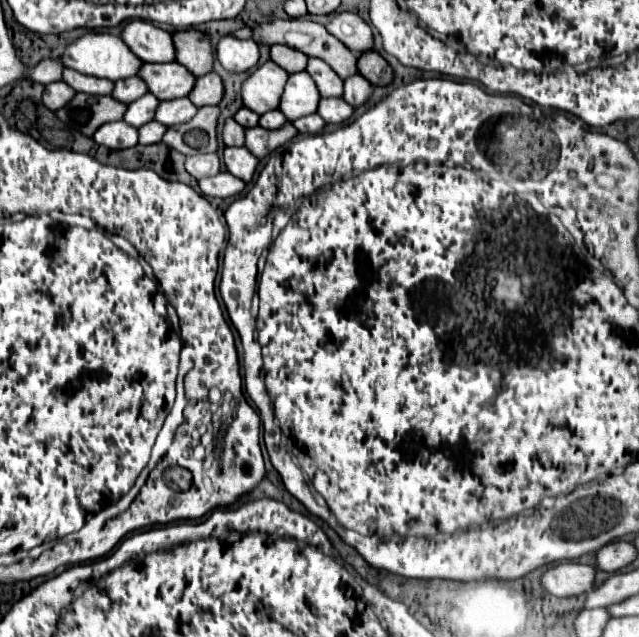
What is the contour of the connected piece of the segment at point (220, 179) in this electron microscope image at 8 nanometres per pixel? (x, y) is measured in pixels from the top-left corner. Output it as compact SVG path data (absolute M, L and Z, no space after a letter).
M221 171L213 177L203 177L199 181L199 189L203 191L203 195L207 197L233 197L237 193L241 193L245 187L245 183L241 179L237 179L235 175L227 173L227 171Z

